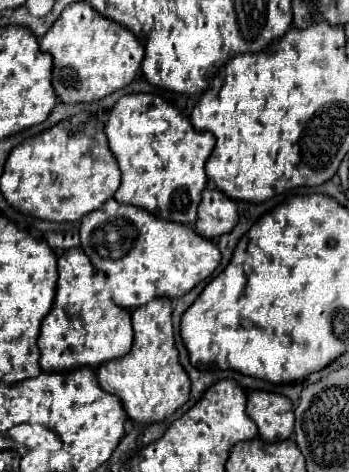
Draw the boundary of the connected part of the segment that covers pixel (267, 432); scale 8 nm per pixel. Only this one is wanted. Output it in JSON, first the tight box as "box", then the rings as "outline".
{"box":[247,392,293,442],"outline":[[[249,392],[247,414],[257,424],[263,442],[279,442],[293,436],[293,402],[283,394]]]}

